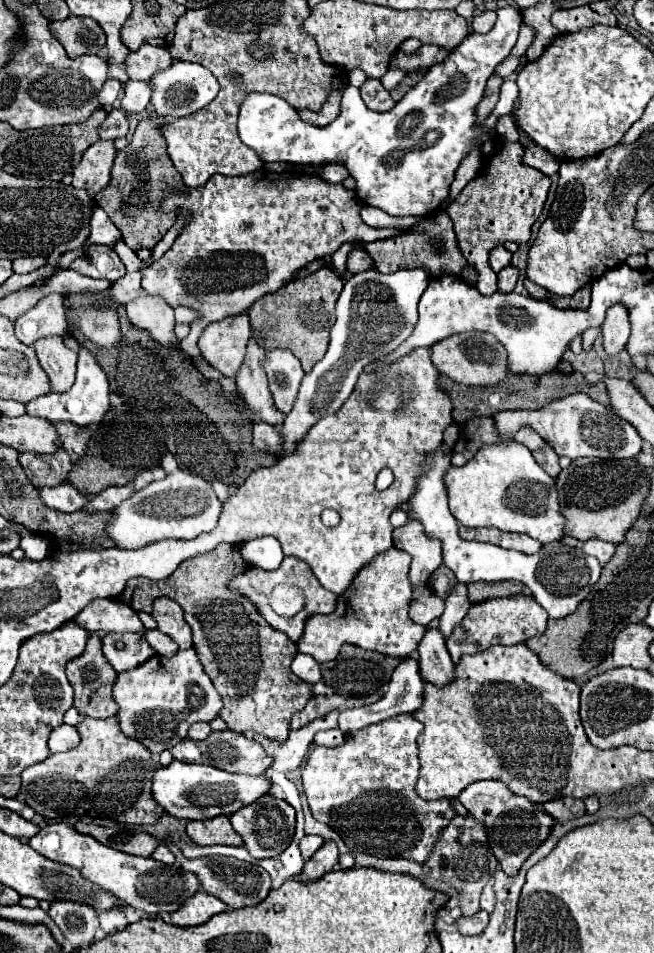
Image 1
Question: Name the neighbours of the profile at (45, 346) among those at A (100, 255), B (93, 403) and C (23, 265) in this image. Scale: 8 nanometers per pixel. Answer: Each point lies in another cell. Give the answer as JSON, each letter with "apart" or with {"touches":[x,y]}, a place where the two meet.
{"A":"apart","B":{"touches":[73,381]},"C":"apart"}

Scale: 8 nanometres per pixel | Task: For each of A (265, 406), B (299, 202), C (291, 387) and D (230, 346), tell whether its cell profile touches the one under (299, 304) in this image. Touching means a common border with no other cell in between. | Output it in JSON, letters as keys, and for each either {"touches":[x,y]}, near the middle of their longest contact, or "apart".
{"A":{"touches":[259,339]},"B":{"touches":[269,293]},"C":{"touches":[292,353]},"D":{"touches":[249,323]}}

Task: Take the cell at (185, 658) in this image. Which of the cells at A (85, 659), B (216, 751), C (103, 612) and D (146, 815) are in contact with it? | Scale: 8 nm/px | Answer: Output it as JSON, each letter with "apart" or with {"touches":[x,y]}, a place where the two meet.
{"A":{"touches":[112,694]},"B":{"touches":[178,742]},"C":"apart","D":{"touches":[134,738]}}

